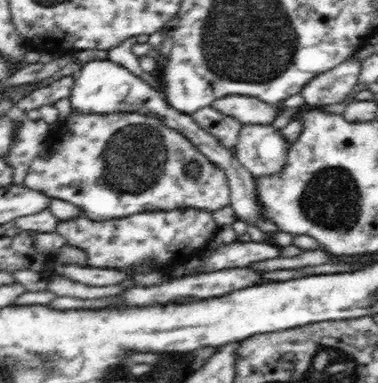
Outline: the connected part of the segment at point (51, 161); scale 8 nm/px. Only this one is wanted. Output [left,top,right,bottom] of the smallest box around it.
[24,111,230,221]

